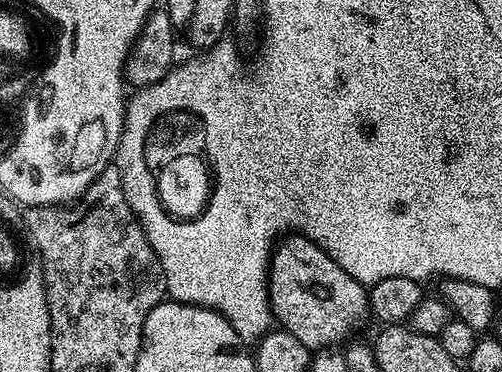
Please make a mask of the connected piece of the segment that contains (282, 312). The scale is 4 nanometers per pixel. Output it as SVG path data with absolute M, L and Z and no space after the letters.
M294 232L290 238L284 238L276 243L272 251L267 275L269 308L273 312L276 325L315 352L332 347L334 345L332 342L344 343L350 337L348 334L364 318L370 317L368 289L362 283L355 281L350 274L343 272L343 268L339 268L339 264L335 264L335 260L331 260L331 256L327 256L325 250L304 234Z

